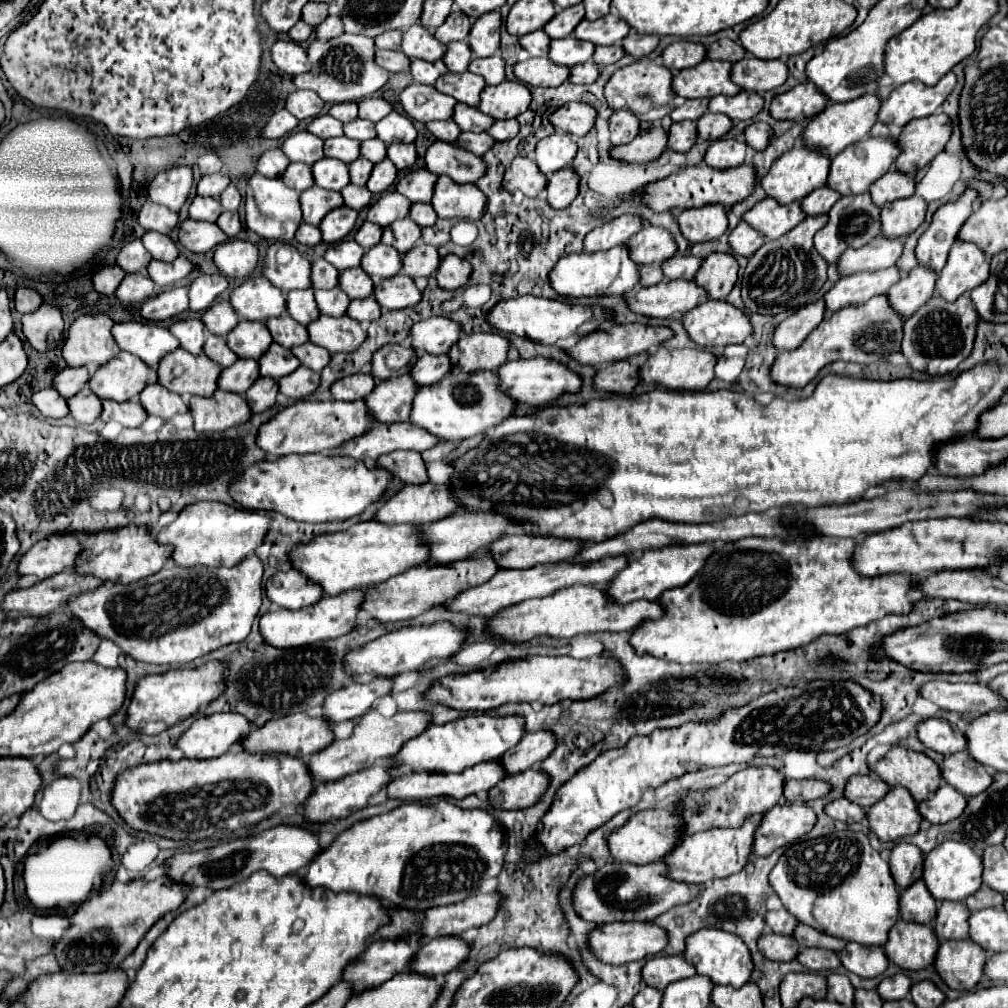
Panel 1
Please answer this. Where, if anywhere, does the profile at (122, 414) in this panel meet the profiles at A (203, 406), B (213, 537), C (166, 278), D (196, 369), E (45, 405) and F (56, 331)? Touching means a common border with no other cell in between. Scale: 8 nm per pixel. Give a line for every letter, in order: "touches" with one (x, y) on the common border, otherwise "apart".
A: apart
B: apart
C: apart
D: apart
E: apart
F: apart

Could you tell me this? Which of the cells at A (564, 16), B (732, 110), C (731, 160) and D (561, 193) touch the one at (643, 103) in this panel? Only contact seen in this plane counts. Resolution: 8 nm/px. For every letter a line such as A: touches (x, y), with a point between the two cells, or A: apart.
A: apart
B: apart
C: apart
D: apart

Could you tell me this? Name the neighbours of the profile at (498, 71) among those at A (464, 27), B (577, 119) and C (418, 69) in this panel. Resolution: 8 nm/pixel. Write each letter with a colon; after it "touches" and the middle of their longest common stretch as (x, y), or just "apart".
A: apart
B: apart
C: apart

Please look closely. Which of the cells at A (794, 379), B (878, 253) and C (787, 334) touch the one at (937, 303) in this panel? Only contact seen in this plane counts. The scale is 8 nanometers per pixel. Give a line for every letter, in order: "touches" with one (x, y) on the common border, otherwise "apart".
A: touches (902, 335)
B: apart
C: apart

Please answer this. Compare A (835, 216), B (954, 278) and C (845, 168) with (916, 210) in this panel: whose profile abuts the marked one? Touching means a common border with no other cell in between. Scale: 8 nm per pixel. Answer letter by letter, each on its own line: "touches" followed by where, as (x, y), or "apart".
A: touches (880, 221)
B: apart
C: apart

